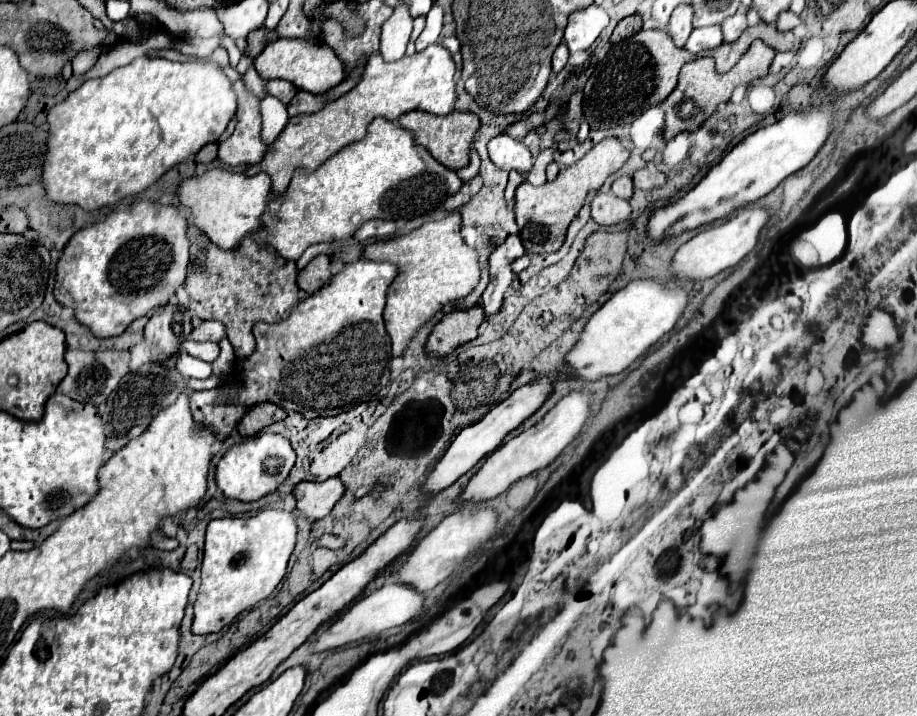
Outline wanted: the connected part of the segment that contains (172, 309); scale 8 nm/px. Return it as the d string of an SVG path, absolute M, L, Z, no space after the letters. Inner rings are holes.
M174 303L156 309L144 327L144 335L150 337L154 345L152 361L162 363L172 353L180 351L180 343L188 339L190 331L192 323L186 309L178 309Z

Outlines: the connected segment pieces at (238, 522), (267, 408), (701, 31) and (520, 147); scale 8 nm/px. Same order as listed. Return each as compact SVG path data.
M266 509L254 517L212 519L206 527L202 583L194 601L192 633L218 633L236 615L266 599L286 575L286 565L296 545L296 521L290 511Z
M258 403L258 405L252 405L250 411L244 413L244 417L238 423L238 431L240 431L242 437L252 437L260 429L264 429L264 427L276 423L276 421L282 421L284 417L286 417L286 411L280 409L278 405Z
M710 25L710 27L696 27L688 41L684 43L684 49L692 53L700 53L706 49L714 49L722 45L722 31L720 25Z
M496 135L488 143L488 153L494 165L498 165L504 171L518 171L526 173L532 169L532 155L524 143L520 143L514 137L508 135Z

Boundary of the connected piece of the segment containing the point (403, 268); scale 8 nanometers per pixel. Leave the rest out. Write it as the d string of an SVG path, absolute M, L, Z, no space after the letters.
M454 211L440 221L424 223L422 227L384 241L368 243L364 257L372 261L388 261L398 267L396 279L388 287L384 309L386 331L392 339L392 355L400 357L412 335L430 321L446 303L466 297L480 279L478 253L468 249L460 237L460 213Z

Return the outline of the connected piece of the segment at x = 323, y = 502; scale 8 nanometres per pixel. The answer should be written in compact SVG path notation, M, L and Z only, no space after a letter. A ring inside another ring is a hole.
M338 477L326 479L322 483L304 481L294 487L296 509L310 521L326 517L342 495L344 495L344 485Z

